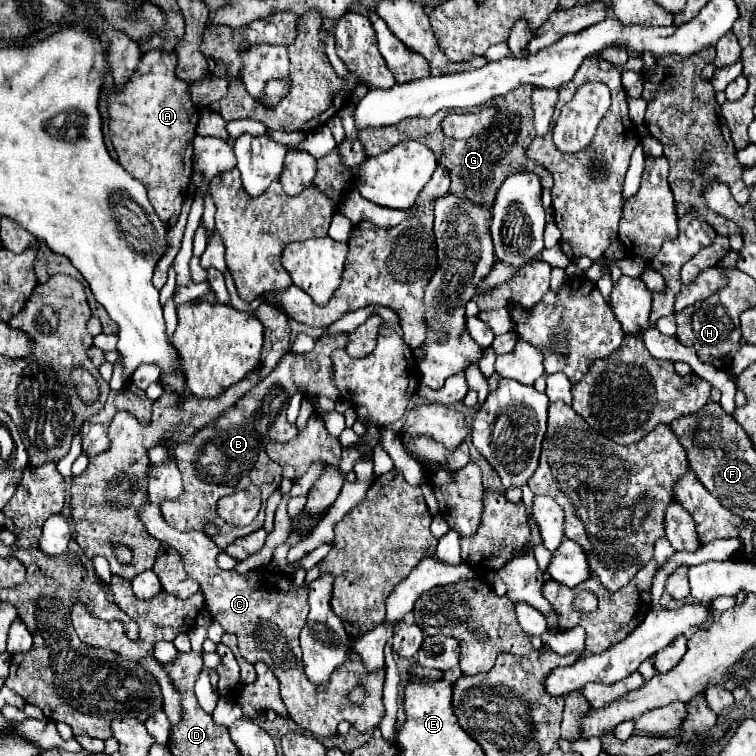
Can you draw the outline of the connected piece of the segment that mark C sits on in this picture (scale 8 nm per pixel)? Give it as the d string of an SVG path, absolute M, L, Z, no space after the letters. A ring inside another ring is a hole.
M146 502L140 510L138 518L142 520L146 532L166 542L168 546L176 548L184 554L186 572L200 584L200 590L208 602L210 616L222 624L224 632L232 632L238 636L238 650L244 660L248 662L268 662L270 668L276 672L276 678L280 682L282 700L286 704L286 710L290 718L304 730L316 734L316 736L334 736L336 726L342 720L348 720L352 726L356 726L358 732L368 732L376 728L384 714L384 702L382 702L382 686L384 686L384 670L376 670L376 674L370 674L366 666L362 664L360 656L358 660L346 660L330 680L330 686L314 686L306 682L306 676L302 674L302 650L300 650L300 630L306 624L308 616L308 588L294 588L290 592L278 590L278 582L286 580L276 572L268 570L252 570L246 576L240 576L236 572L220 570L216 564L218 546L200 530L188 530L180 532L166 524L162 518L160 506L154 502ZM356 686L362 686L366 694L372 700L364 700L362 704L356 704L348 698L350 690Z

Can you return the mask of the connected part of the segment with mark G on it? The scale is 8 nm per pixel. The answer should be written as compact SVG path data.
M520 86L516 90L512 90L510 94L502 96L502 98L494 98L490 104L486 106L494 106L498 112L496 112L496 118L492 120L490 128L484 130L480 136L476 138L470 138L470 140L454 140L454 138L448 138L442 134L440 130L440 122L442 122L442 112L434 114L434 118L412 118L412 120L406 120L406 122L400 122L398 126L386 126L386 128L370 128L370 130L360 130L358 132L358 140L360 144L364 146L364 152L370 156L370 154L382 154L382 150L388 150L388 142L398 142L398 140L418 140L422 144L426 144L434 154L436 154L436 160L438 164L448 170L450 174L450 194L458 194L458 198L462 200L470 200L478 206L484 206L484 208L492 208L494 200L496 200L496 192L498 188L502 186L502 182L516 170L526 170L526 172L534 172L538 174L538 178L542 180L542 188L550 190L552 188L552 178L550 178L550 172L548 170L542 170L540 166L534 166L534 162L526 160L524 152L526 148L530 146L530 142L534 140L536 136L536 130L534 130L534 124L532 124L532 114L530 114L530 86Z

